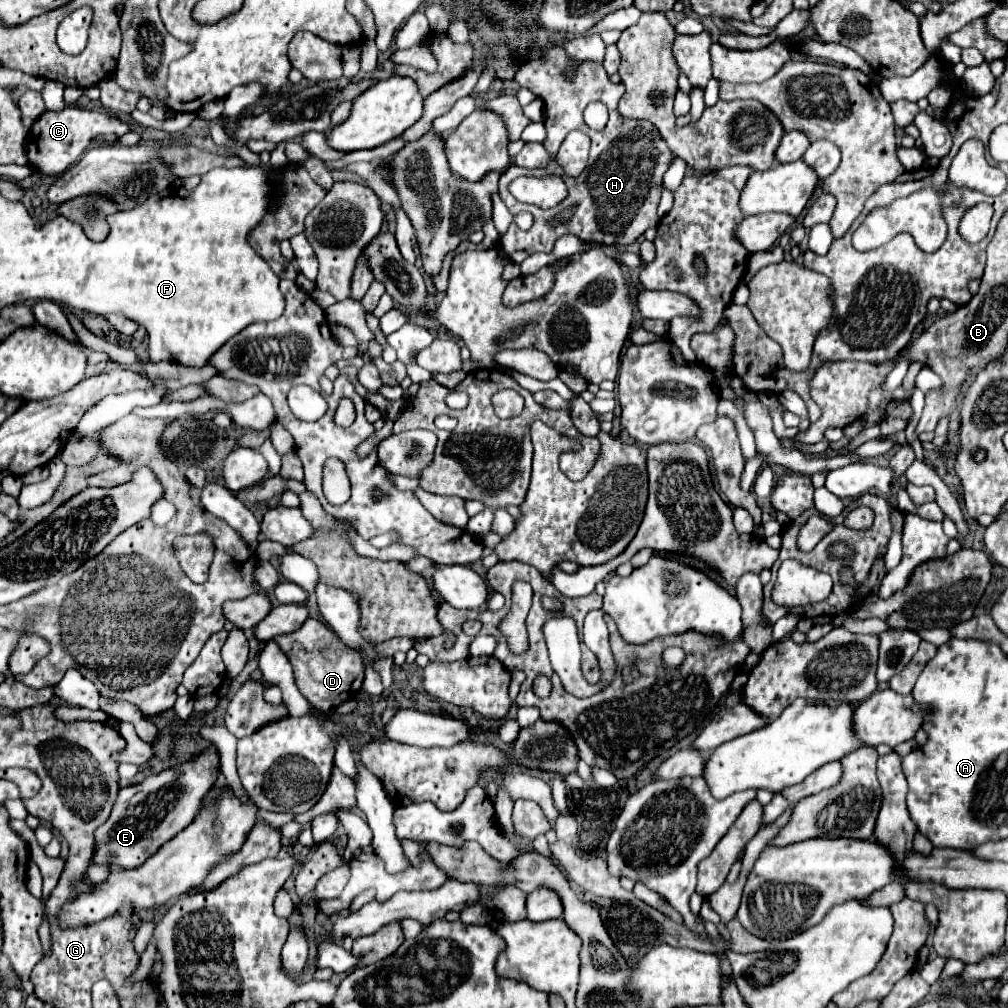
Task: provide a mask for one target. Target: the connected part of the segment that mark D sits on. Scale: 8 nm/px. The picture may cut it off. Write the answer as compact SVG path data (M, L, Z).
M319 619L307 621L299 633L275 639L289 657L295 673L295 685L301 695L319 711L331 711L339 707L347 697L355 697L363 685L363 663L357 649L345 645L329 625Z

